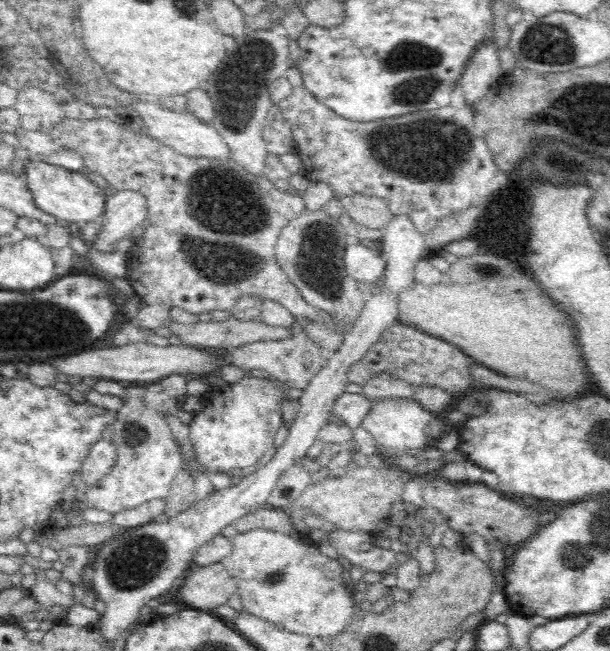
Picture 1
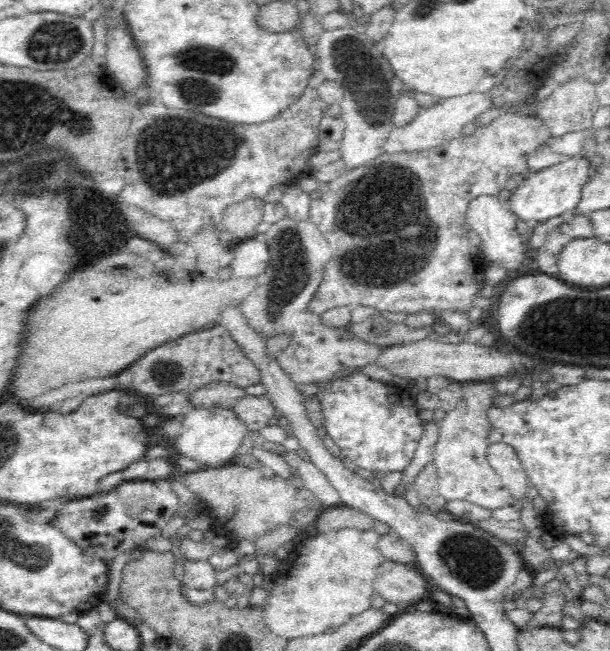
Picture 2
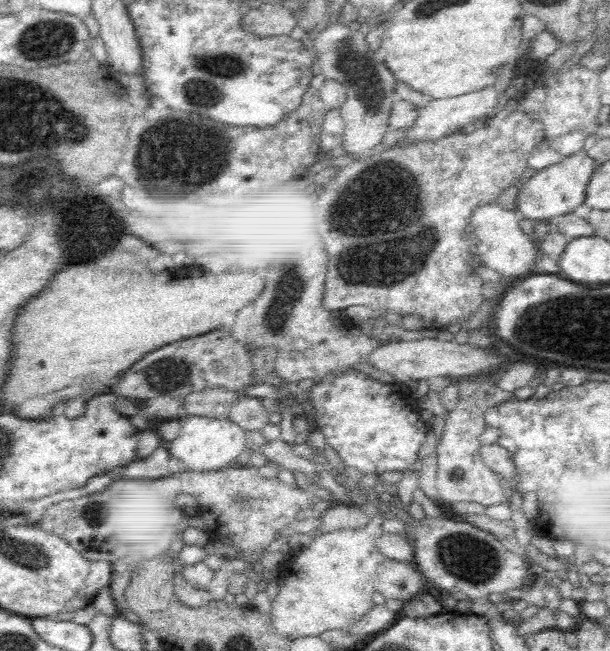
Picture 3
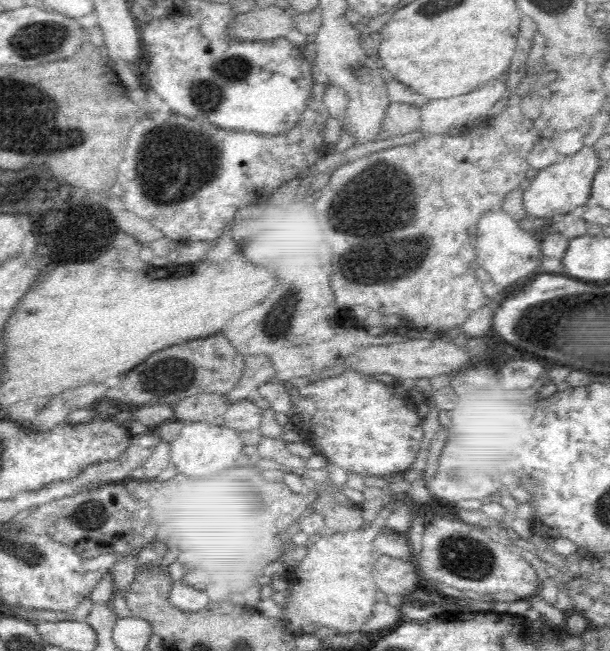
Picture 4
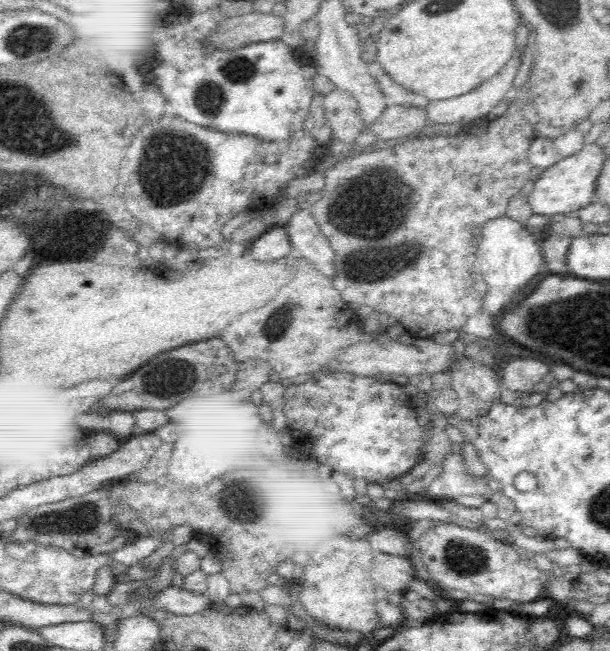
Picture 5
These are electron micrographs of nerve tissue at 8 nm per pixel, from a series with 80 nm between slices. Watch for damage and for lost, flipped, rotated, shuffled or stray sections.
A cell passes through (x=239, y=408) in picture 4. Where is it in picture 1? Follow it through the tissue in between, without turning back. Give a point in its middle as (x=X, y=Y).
(x=352, y=410)

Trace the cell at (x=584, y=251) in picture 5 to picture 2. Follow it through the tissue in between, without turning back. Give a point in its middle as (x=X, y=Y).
(x=588, y=262)

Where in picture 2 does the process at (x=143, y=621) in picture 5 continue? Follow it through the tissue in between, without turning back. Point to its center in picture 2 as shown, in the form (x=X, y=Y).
(x=123, y=638)

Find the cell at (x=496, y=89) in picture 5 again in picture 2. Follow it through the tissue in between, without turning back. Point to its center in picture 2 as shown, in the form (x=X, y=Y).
(x=434, y=125)

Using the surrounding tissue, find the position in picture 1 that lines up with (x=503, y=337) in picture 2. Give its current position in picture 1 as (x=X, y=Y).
(x=106, y=337)

